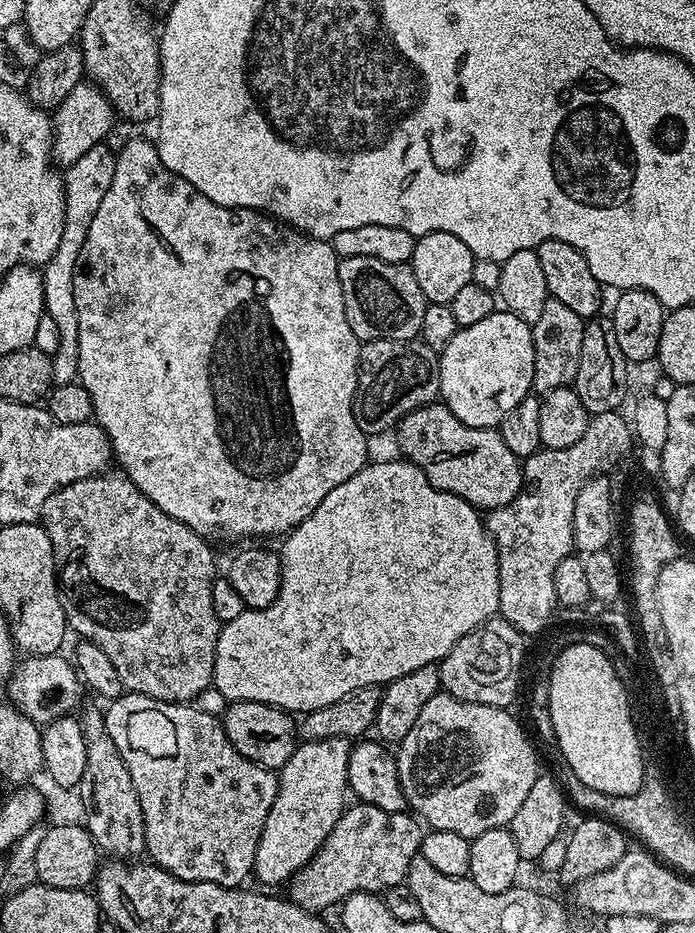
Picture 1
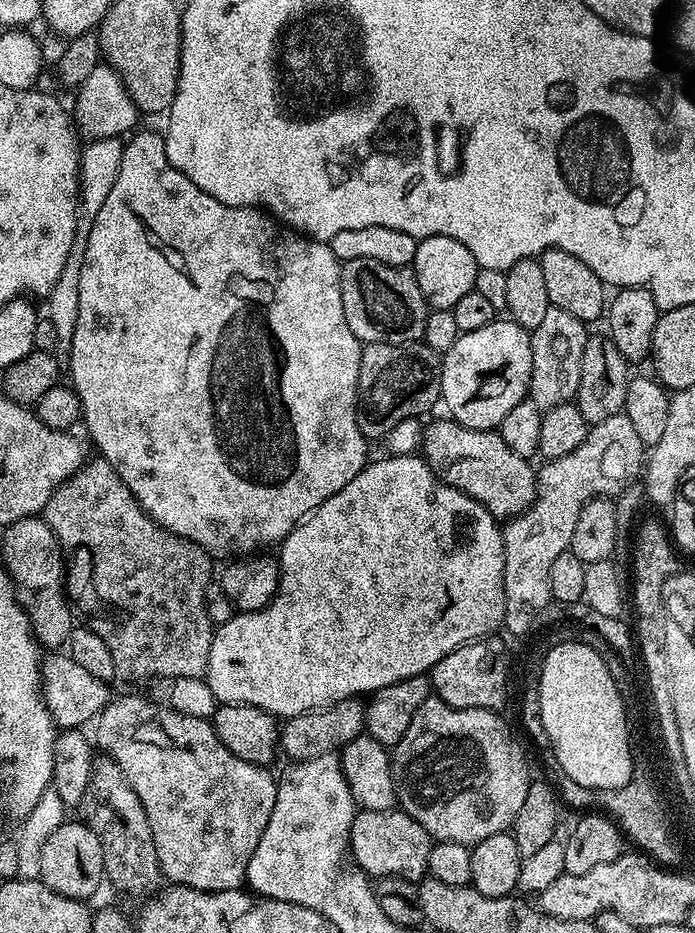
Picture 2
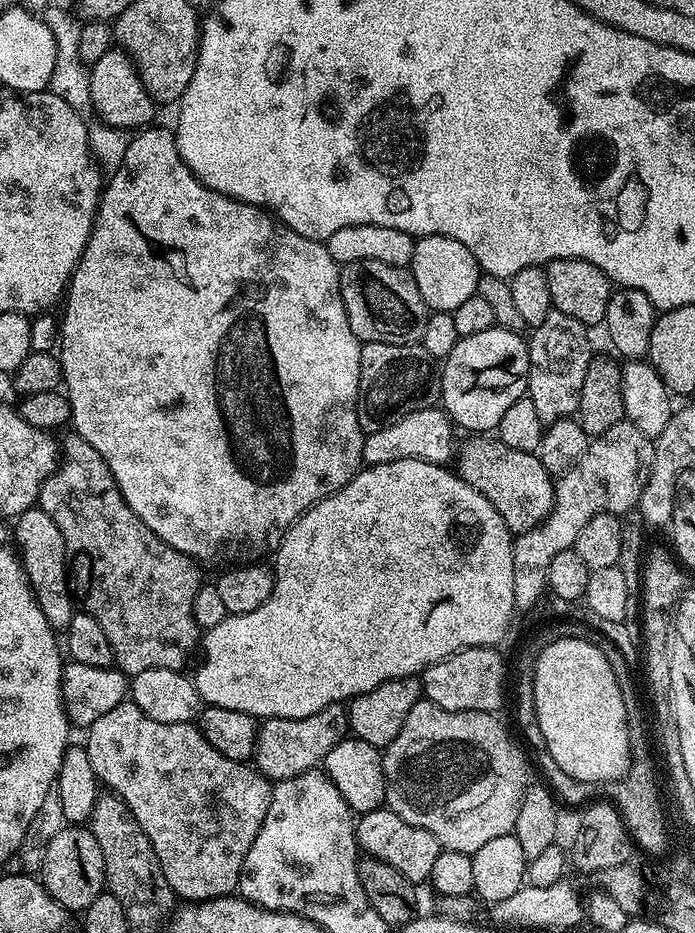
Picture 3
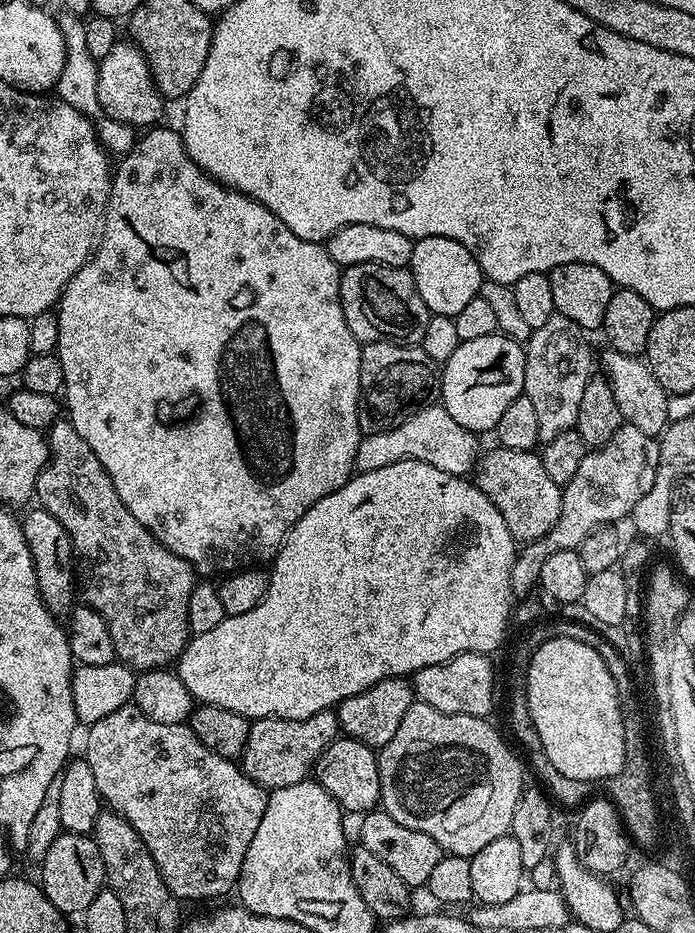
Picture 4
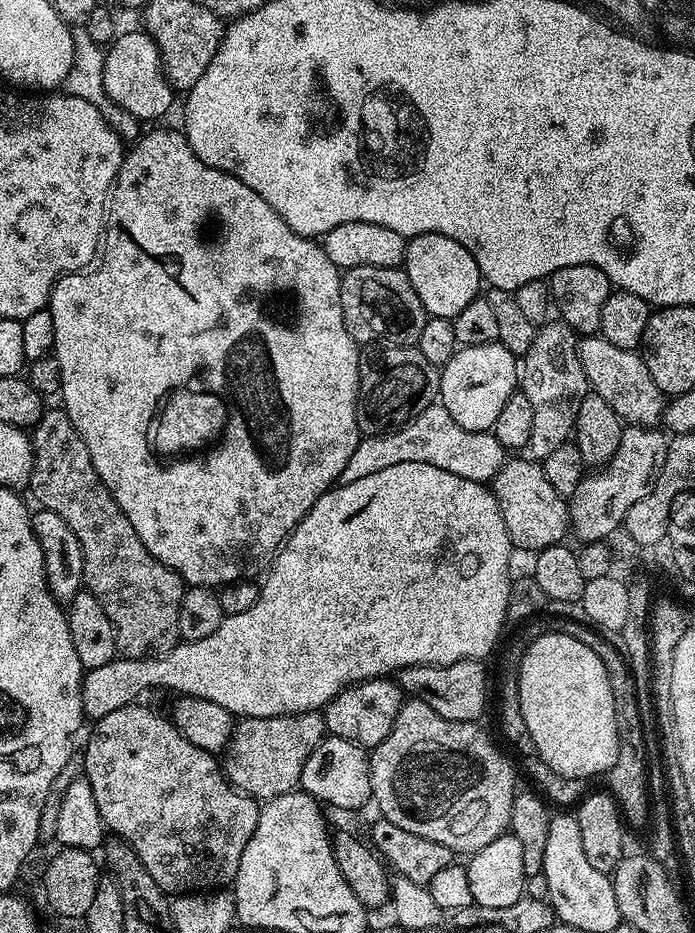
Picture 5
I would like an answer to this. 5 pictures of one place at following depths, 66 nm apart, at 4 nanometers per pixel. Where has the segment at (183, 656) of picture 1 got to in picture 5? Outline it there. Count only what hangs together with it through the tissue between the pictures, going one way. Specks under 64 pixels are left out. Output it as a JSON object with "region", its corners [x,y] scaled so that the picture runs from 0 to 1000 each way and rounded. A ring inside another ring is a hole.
{"region":[[[71,436],[63,447],[45,460],[46,507],[39,522],[46,523],[46,532],[58,544],[78,547],[95,558],[95,564],[106,568],[112,581],[118,581],[121,595],[119,629],[141,645],[147,645],[147,654],[153,654],[153,662],[164,671],[167,692],[174,704],[186,707],[206,707],[209,703],[223,703],[242,699],[259,686],[256,675],[256,650],[262,650],[262,641],[268,633],[265,621],[245,607],[227,602],[204,585],[204,577],[193,572],[193,564],[187,564],[187,555],[176,551],[170,538],[158,529],[158,525],[141,512],[135,504],[135,495],[129,495],[129,482],[124,482],[124,474],[111,465],[101,448],[85,436]]]}

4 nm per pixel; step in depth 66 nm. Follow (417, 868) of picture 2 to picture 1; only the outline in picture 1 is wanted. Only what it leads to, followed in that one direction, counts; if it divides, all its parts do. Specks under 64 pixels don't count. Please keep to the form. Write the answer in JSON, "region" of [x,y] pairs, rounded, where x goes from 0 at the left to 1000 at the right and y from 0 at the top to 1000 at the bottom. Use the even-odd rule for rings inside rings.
{"region":[[[522,860],[508,863],[496,865],[449,923],[412,949],[413,964],[443,977],[465,979],[465,973],[488,970],[512,956],[547,958],[583,946],[590,924],[603,914],[607,887],[586,869],[557,870]]]}

